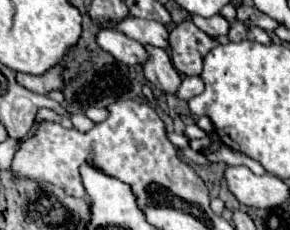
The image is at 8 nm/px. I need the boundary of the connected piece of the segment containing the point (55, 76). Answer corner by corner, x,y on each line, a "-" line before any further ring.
60,66
52,68
50,72
42,74
42,76
32,76
32,74
22,74
22,72
18,72
18,74
16,74
16,80
18,80
20,86
24,86
24,88
30,90
30,92
36,92
36,94
48,94
50,90
62,88
60,72
62,72

